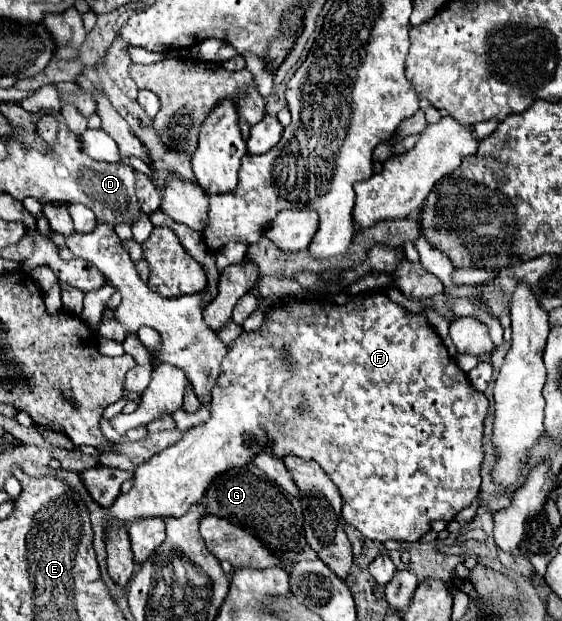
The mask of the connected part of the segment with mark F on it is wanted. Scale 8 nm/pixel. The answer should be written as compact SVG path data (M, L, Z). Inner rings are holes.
M372 292L366 298L348 302L348 304L332 304L332 302L296 302L294 306L278 306L270 308L266 312L266 322L258 332L252 334L240 334L234 344L228 346L228 356L222 362L222 374L218 378L218 384L212 390L212 416L206 424L200 424L196 428L190 428L184 432L184 438L176 442L174 446L162 450L148 462L142 462L134 472L134 486L128 494L120 494L112 508L108 508L106 514L106 530L112 522L120 522L128 526L136 518L168 518L168 516L182 516L188 512L200 498L204 496L206 486L212 482L212 478L224 470L246 466L266 444L274 446L276 456L296 454L302 458L316 460L322 470L330 476L330 480L336 484L342 496L342 518L364 538L370 540L402 540L402 542L418 542L428 530L430 522L434 520L452 520L460 510L468 508L472 500L478 496L480 490L480 464L482 464L482 422L488 410L488 398L482 392L476 392L466 374L456 366L456 362L450 358L448 350L444 348L442 340L434 332L434 328L428 326L428 322L422 316L406 314L402 306L388 300L382 292Z

